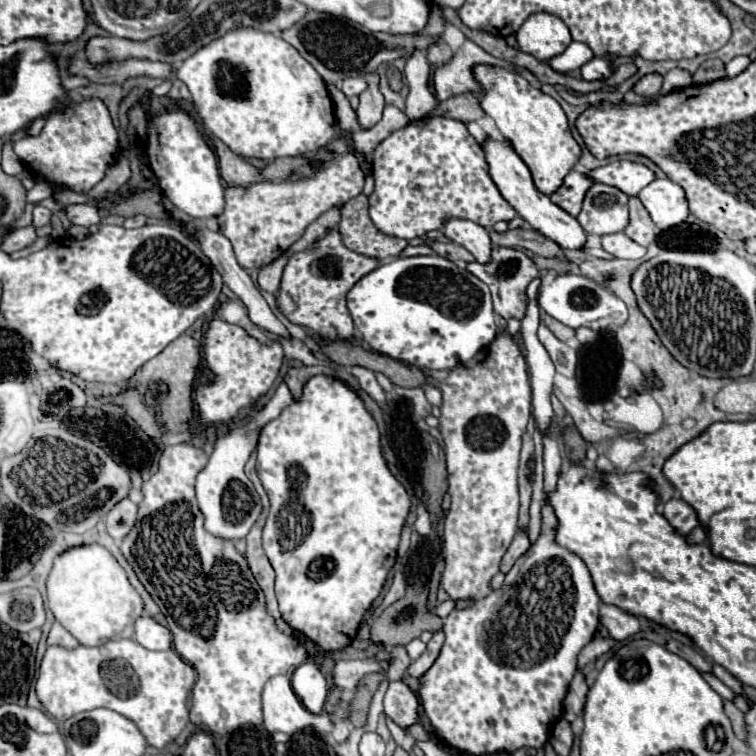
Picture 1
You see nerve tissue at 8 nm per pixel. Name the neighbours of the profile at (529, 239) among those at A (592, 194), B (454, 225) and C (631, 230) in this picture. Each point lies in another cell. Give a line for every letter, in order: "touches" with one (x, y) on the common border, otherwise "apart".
A: apart
B: touches (489, 238)
C: apart

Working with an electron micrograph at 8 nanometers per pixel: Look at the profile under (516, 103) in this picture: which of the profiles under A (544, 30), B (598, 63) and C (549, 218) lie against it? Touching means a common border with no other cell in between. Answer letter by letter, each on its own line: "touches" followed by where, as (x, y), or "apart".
A: apart
B: apart
C: touches (527, 168)

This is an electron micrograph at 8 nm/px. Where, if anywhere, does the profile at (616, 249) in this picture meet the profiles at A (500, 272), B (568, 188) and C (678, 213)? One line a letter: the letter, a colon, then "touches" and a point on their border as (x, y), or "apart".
A: apart
B: apart
C: apart

